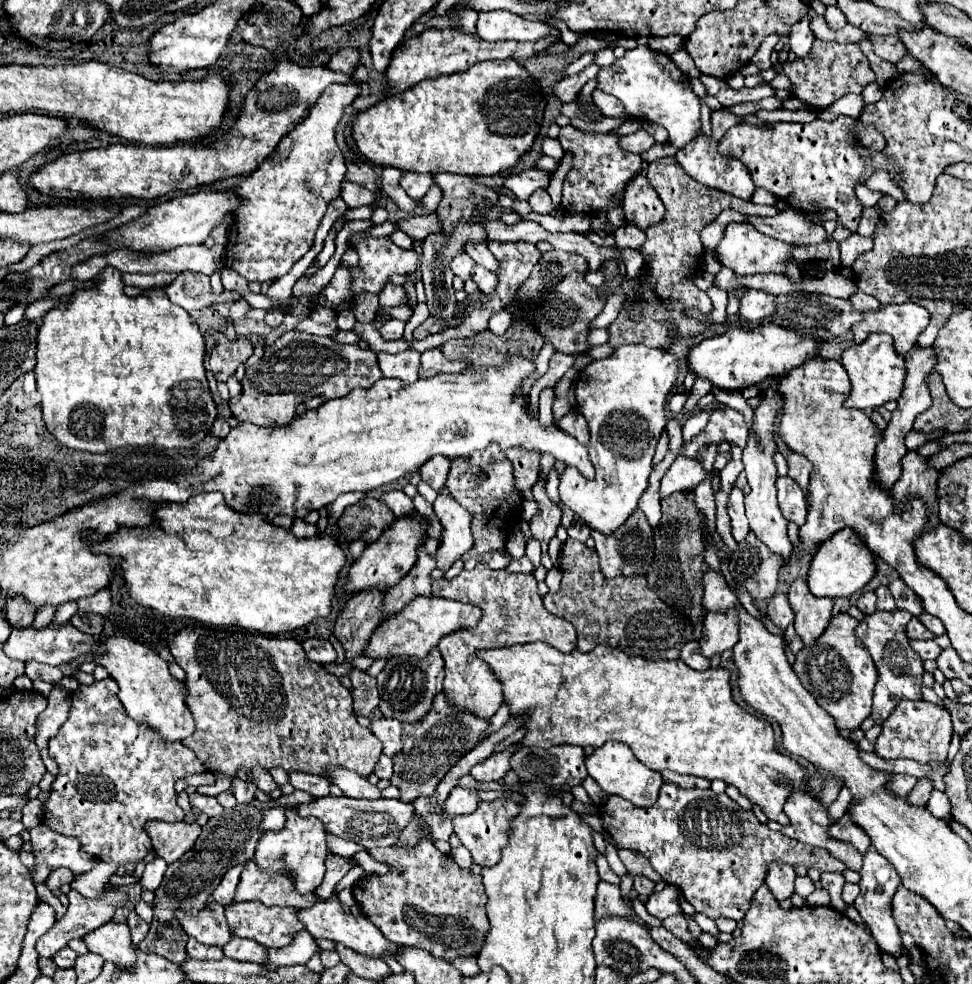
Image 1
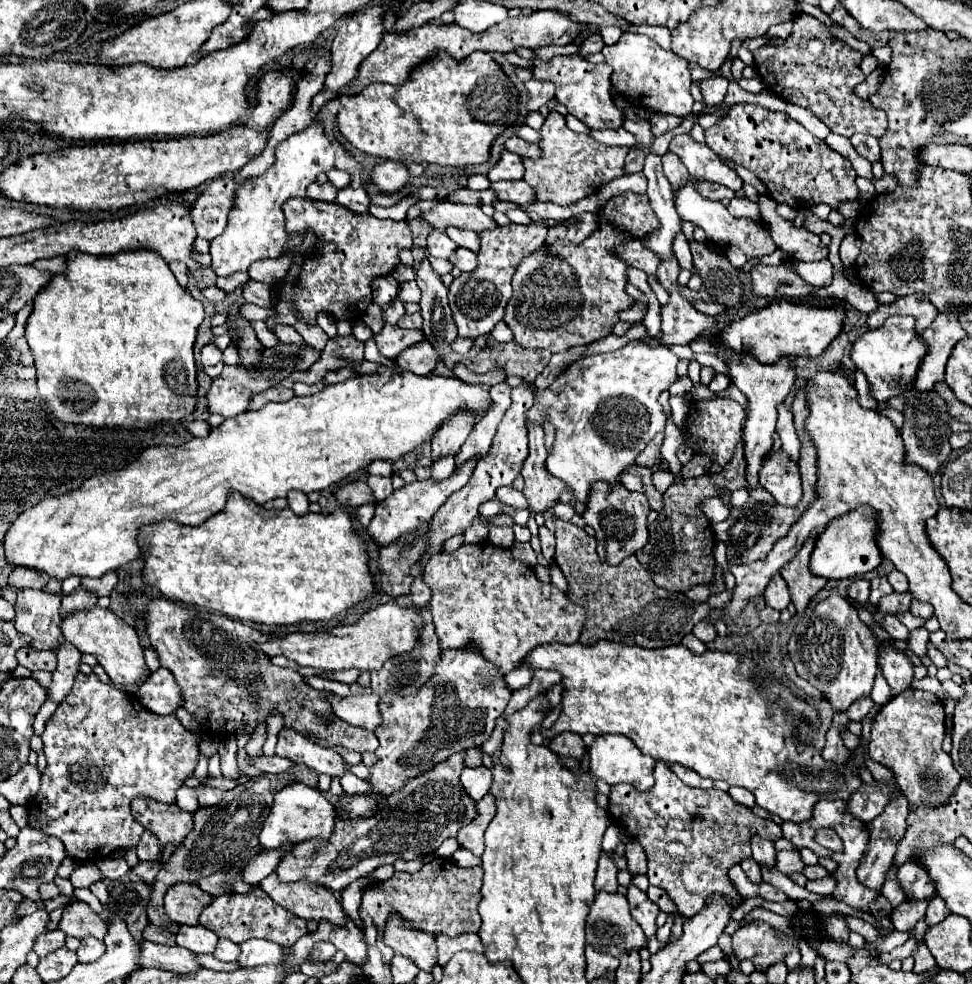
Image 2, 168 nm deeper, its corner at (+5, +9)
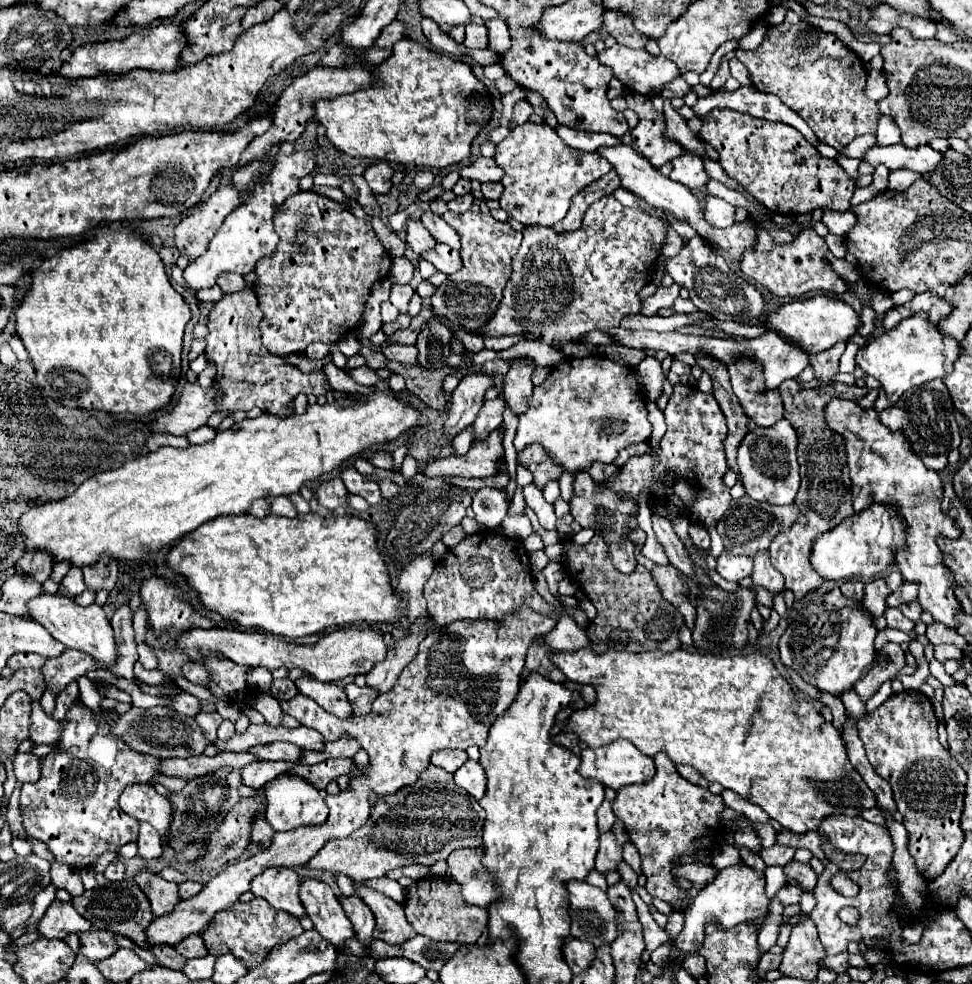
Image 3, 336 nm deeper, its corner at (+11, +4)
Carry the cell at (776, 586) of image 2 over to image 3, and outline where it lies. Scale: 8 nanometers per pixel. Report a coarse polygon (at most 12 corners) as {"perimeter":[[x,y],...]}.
{"perimeter":[[759,552],[751,580],[773,596],[785,590],[783,576],[769,564],[769,552]]}

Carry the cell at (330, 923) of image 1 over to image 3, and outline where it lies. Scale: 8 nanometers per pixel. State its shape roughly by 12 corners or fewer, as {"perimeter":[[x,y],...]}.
{"perimeter":[[291,868],[255,876],[251,892],[275,910],[307,916]]}

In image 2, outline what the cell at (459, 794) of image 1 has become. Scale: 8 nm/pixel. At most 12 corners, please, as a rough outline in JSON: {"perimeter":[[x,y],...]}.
{"perimeter":[[465,767],[461,783],[475,801],[483,799],[491,787],[487,767]]}

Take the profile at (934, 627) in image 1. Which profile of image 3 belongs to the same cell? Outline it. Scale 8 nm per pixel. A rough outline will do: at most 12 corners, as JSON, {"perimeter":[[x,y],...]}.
{"perimeter":[[917,600],[903,604],[901,610],[909,620],[917,622],[923,612]]}

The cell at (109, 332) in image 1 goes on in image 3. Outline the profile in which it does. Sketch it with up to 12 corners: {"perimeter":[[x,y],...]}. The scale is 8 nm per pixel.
{"perimeter":[[103,226],[31,272],[17,316],[67,408],[171,404],[191,310]]}

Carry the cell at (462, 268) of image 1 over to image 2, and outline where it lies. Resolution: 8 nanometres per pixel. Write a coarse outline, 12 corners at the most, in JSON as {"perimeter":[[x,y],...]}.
{"perimeter":[[431,229],[427,251],[447,259],[457,243],[443,231]]}

